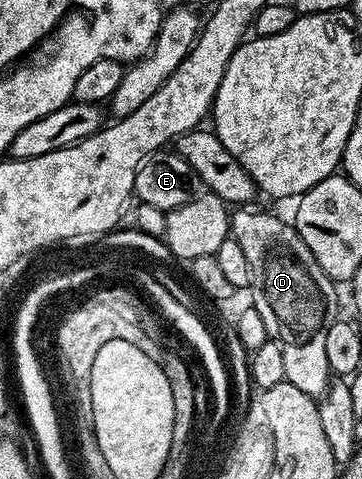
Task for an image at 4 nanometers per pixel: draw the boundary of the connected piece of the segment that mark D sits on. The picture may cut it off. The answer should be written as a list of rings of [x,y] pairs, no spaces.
[[[235,210],[230,213],[230,235],[237,242],[241,242],[241,250],[245,250],[245,258],[249,258],[251,271],[251,286],[249,295],[252,296],[253,306],[257,314],[261,314],[261,322],[265,322],[268,337],[278,340],[285,350],[284,381],[297,390],[305,390],[312,398],[319,398],[326,393],[333,380],[333,373],[329,366],[329,358],[325,356],[325,334],[329,334],[331,321],[336,319],[335,288],[336,281],[331,280],[317,266],[317,258],[313,258],[313,250],[305,246],[301,234],[294,223],[282,220],[279,216],[270,216],[267,212],[247,212],[251,210]]]

